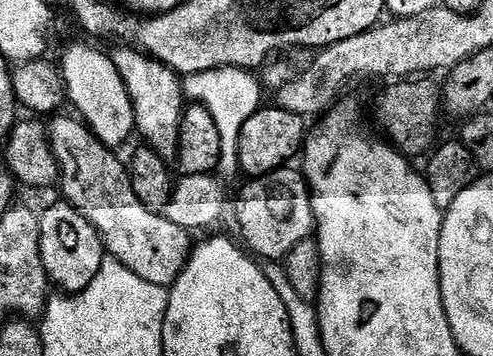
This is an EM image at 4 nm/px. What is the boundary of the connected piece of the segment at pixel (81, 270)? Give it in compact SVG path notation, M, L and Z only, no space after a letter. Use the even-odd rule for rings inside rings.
M57 200L41 215L40 256L44 272L59 291L73 296L84 292L100 272L103 262L107 261L106 245L102 243L98 230L77 208L65 200Z

